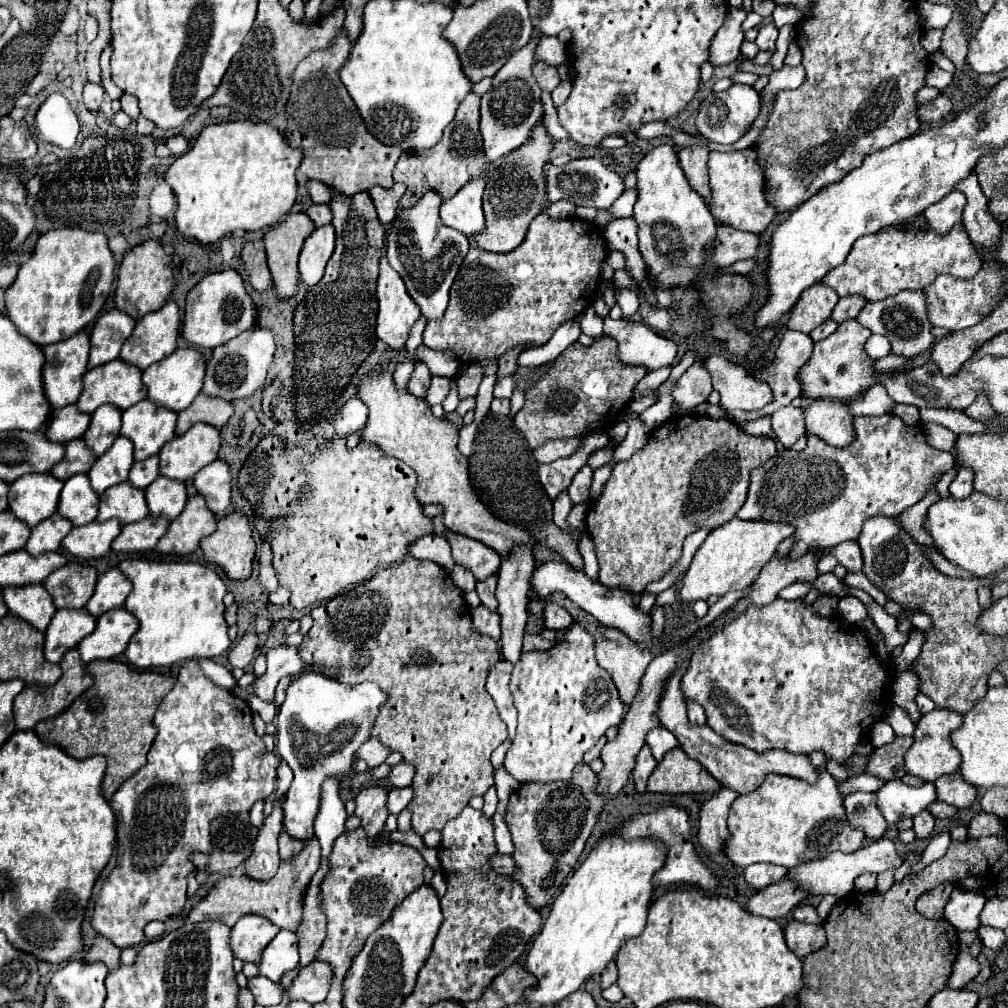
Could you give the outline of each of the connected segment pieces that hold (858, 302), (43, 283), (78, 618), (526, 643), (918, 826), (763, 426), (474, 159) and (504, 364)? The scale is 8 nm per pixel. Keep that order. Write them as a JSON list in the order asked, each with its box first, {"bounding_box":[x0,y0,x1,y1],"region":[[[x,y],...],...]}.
[{"bounding_box":[831,296,867,324],"region":[[[845,296],[845,298],[839,298],[839,302],[837,302],[831,318],[837,324],[841,324],[841,322],[845,322],[849,318],[855,318],[865,304],[867,304],[867,300],[861,298],[861,296]]]},{"bounding_box":[5,228,115,346],"region":[[[77,228],[49,230],[37,240],[31,260],[19,268],[15,282],[5,290],[7,316],[37,346],[61,342],[97,318],[111,292],[113,270],[115,260],[105,234]]]},{"bounding_box":[43,610,95,664],"region":[[[57,610],[45,632],[43,654],[47,662],[57,664],[61,656],[75,648],[81,638],[95,630],[95,618],[81,610]]]},{"bounding_box":[523,628,568,652],"region":[[[568,628],[557,633],[557,637],[554,641],[548,641],[541,638],[539,634],[530,634],[525,632],[523,639],[523,652],[533,651],[533,650],[546,650],[559,643],[561,638],[564,638],[565,633]]]},{"bounding_box":[913,810,935,838],"region":[[[923,810],[921,814],[917,814],[917,816],[913,818],[913,830],[915,830],[917,838],[927,838],[927,836],[931,836],[931,832],[933,832],[933,822],[935,822],[935,818],[933,818],[927,810]]]},{"bounding_box":[737,416,786,452],"region":[[[764,416],[751,422],[737,423],[737,425],[748,434],[755,436],[769,436],[773,438],[777,446],[777,451],[783,452],[784,450],[786,450],[781,442],[779,442],[777,435],[773,432],[773,429],[771,428],[770,416]]]},{"bounding_box":[393,92,489,208],"region":[[[469,92],[469,96],[465,96],[465,100],[459,104],[453,122],[445,128],[439,144],[435,144],[431,150],[403,152],[401,154],[401,158],[393,170],[395,182],[403,182],[407,186],[407,192],[401,198],[399,208],[413,206],[427,190],[437,190],[443,198],[451,198],[471,178],[483,174],[487,164],[489,162],[483,158],[483,152],[481,152],[479,96],[475,92]]]},{"bounding_box":[497,346,521,376],"region":[[[515,346],[513,350],[507,350],[497,362],[499,362],[499,372],[497,376],[509,376],[509,374],[515,374],[517,372],[517,366],[515,366],[515,360],[521,352],[521,346]]]}]

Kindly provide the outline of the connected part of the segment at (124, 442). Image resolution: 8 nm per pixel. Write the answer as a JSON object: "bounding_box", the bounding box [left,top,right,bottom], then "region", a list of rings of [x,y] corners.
{"bounding_box":[87,436,133,494],"region":[[[119,436],[113,442],[113,446],[95,460],[87,476],[91,480],[93,490],[97,494],[103,494],[109,486],[125,482],[131,466],[133,466],[133,444],[129,442],[129,438]]]}

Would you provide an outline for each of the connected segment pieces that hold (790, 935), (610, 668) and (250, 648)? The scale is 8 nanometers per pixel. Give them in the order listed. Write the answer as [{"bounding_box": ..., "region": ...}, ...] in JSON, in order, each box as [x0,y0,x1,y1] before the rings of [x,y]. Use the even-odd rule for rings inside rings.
[{"bounding_box":[785,920,825,958],"region":[[[789,920],[785,926],[785,940],[799,958],[805,958],[809,952],[825,946],[825,932],[817,924],[803,924],[797,920]]]},{"bounding_box":[549,594,653,706],"region":[[[553,594],[553,596],[549,596],[549,600],[551,600],[551,602],[557,602],[557,604],[563,606],[563,608],[567,608],[567,610],[575,616],[575,622],[583,624],[583,628],[595,636],[599,666],[605,668],[605,670],[613,676],[613,682],[615,682],[615,686],[617,686],[617,690],[619,690],[619,694],[621,694],[623,704],[625,704],[625,706],[631,706],[633,700],[635,700],[635,696],[637,696],[637,692],[639,692],[639,684],[641,684],[641,678],[643,678],[643,674],[645,674],[645,668],[647,668],[647,664],[653,660],[653,654],[651,654],[649,650],[641,648],[637,642],[633,642],[633,638],[629,638],[627,634],[623,634],[623,632],[619,632],[619,630],[615,630],[615,628],[601,626],[591,614],[587,614],[587,612],[583,612],[583,610],[573,610],[573,608],[577,608],[577,606],[575,606],[573,602],[569,602],[569,600],[565,598],[565,594]]]},{"bounding_box":[229,632,257,668],"region":[[[247,632],[241,638],[241,642],[233,646],[233,650],[229,652],[231,668],[247,668],[255,658],[255,650],[257,650],[257,634]]]}]

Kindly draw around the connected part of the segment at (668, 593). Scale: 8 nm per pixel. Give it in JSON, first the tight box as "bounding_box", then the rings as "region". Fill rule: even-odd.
{"bounding_box":[652,585,677,610],"region":[[[673,585],[670,588],[668,588],[667,590],[658,594],[656,596],[656,602],[655,602],[652,610],[659,606],[664,606],[667,604],[674,605],[675,603],[677,603],[677,595],[675,595],[675,589],[676,589],[676,587],[675,587],[675,585]]]}

